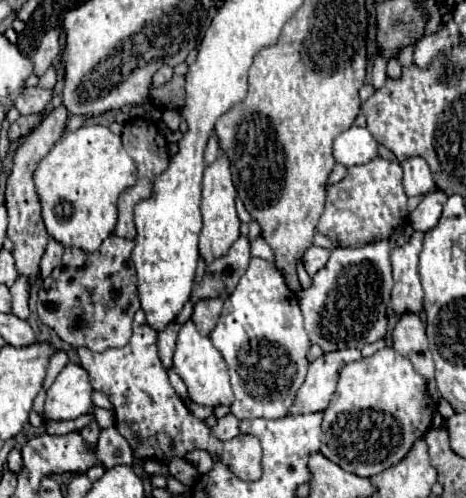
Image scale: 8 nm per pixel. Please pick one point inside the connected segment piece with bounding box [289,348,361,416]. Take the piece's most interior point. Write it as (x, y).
(314, 395)

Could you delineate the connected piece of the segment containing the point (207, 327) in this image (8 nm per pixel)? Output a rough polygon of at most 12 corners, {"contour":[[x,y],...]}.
{"contour":[[201,300],[191,320],[203,336],[209,336],[221,316],[223,300]]}

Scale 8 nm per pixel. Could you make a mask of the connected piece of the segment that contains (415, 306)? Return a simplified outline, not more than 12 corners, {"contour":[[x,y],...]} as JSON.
{"contour":[[423,234],[391,250],[389,314],[419,314],[423,290],[419,252]]}

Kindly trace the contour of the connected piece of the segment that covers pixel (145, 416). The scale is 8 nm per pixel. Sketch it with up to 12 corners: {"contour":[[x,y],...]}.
{"contour":[[143,310],[123,348],[79,348],[115,428],[143,460],[207,450],[238,478],[262,475],[261,444],[217,440],[169,384]]}

